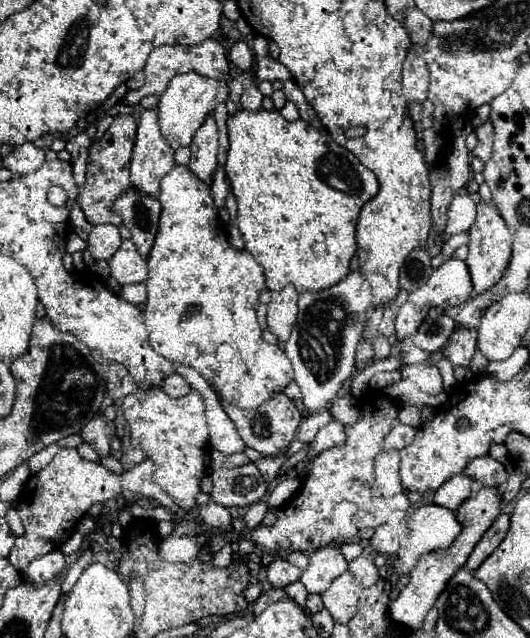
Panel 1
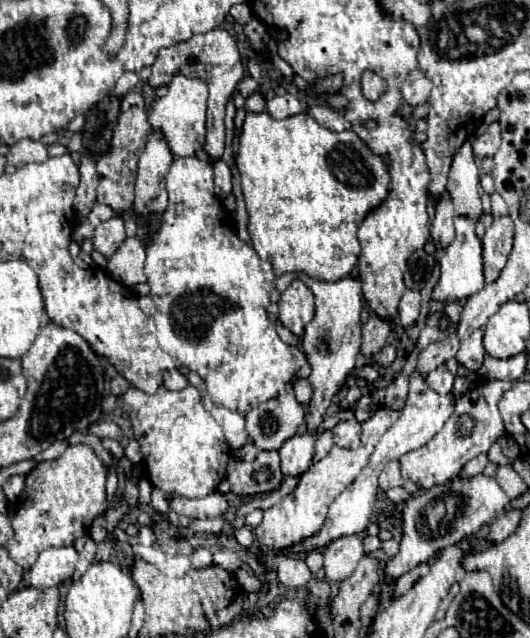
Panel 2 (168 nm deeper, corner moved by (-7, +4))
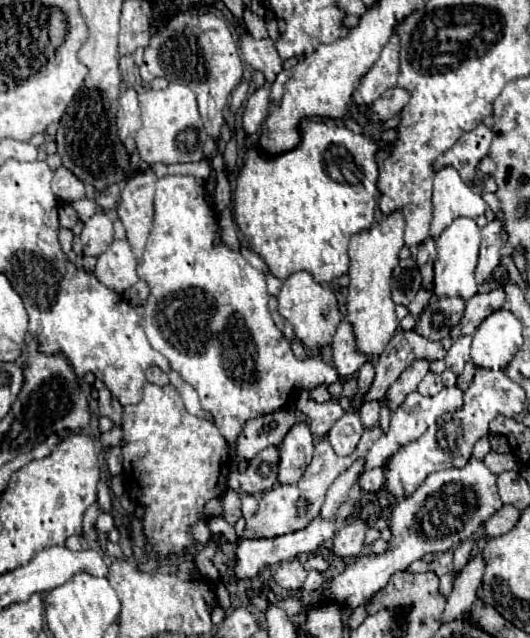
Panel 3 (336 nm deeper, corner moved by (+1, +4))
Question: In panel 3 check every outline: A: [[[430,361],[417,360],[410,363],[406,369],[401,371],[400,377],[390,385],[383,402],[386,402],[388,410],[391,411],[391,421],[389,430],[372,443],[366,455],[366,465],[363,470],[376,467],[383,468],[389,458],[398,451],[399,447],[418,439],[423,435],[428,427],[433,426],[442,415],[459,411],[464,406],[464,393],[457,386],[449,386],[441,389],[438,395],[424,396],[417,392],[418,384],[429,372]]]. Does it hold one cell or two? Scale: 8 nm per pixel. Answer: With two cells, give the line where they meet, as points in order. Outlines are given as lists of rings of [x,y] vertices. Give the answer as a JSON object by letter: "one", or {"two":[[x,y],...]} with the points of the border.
{"A":{"two":[[416,392],[410,392],[391,413]]}}

